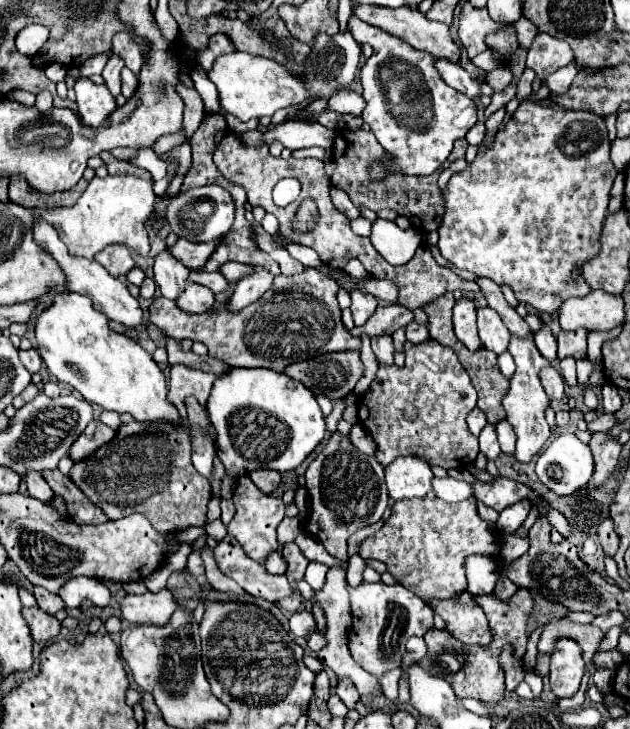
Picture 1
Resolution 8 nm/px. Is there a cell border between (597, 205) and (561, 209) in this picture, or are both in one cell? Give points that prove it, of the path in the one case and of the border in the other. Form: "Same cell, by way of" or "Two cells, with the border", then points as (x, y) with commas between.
Same cell, by way of (598, 207), (591, 219)

